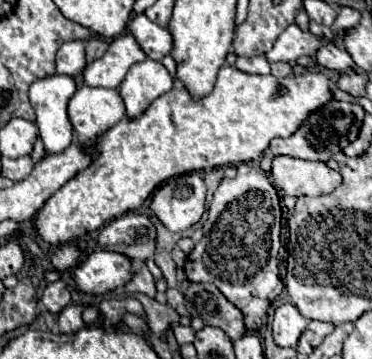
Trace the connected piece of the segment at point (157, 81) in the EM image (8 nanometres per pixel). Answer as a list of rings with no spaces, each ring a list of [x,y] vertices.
[[[145,59],[141,63],[135,63],[121,87],[119,87],[119,95],[125,103],[127,109],[127,117],[129,119],[137,119],[145,113],[145,109],[163,93],[171,91],[173,87],[173,77],[169,75],[169,71],[153,59]]]

